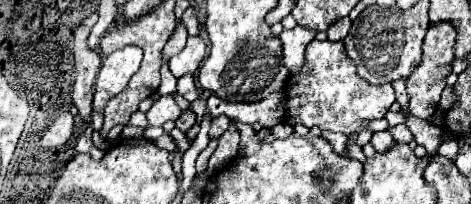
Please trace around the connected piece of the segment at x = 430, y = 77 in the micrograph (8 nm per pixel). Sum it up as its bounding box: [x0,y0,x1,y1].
[406,22,454,120]

